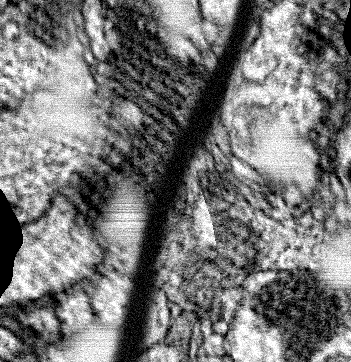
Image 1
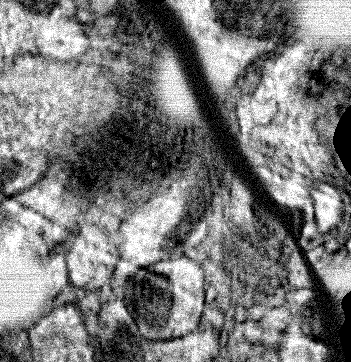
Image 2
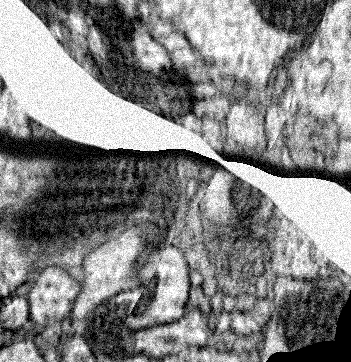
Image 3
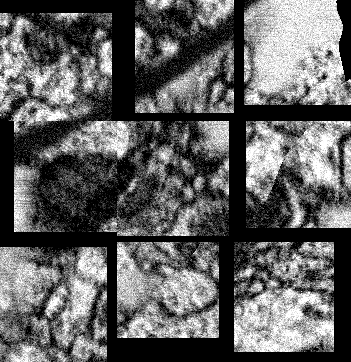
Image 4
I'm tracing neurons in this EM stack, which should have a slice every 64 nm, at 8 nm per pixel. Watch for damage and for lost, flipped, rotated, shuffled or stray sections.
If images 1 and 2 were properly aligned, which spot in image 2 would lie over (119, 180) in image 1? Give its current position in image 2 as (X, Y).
(114, 131)

